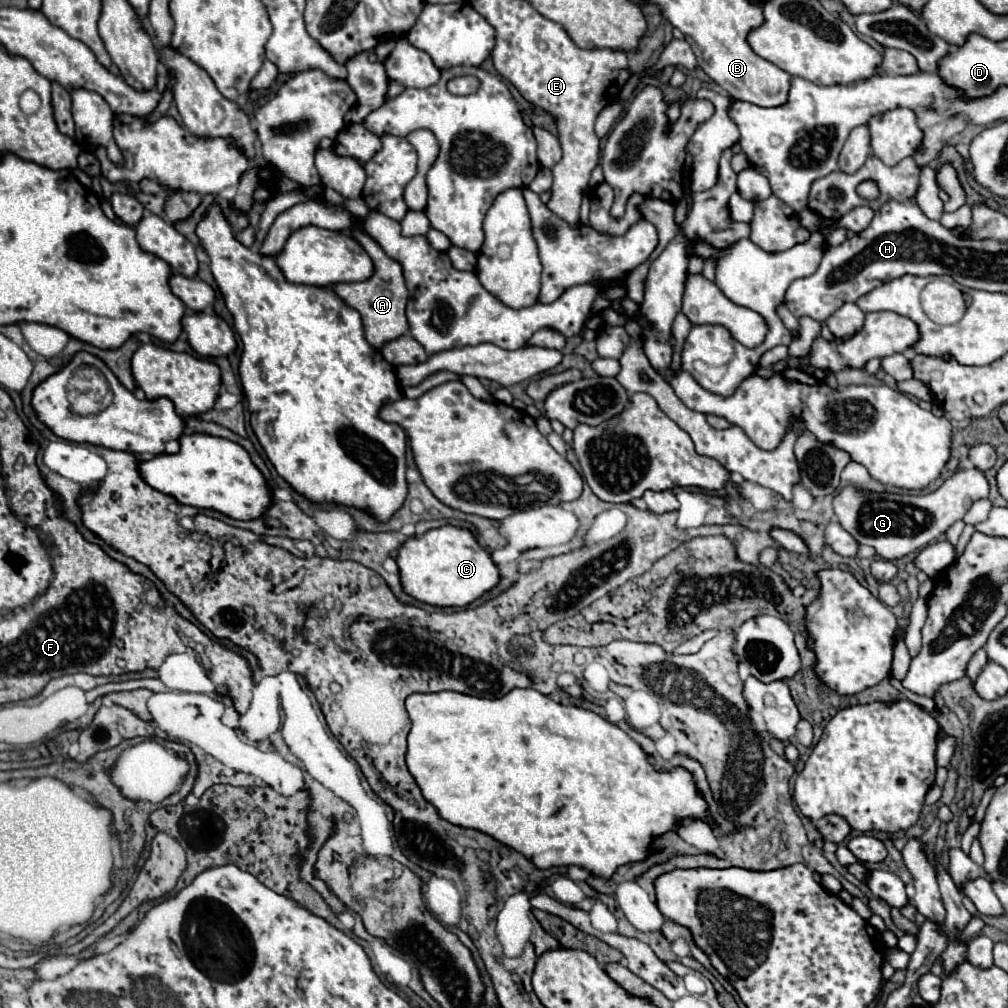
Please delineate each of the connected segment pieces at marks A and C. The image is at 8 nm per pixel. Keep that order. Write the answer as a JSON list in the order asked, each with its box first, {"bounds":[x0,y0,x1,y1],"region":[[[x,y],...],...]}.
[{"bounds":[333,224,409,348],"region":[[[359,224],[359,228],[351,230],[351,236],[363,246],[363,250],[371,256],[375,272],[371,278],[367,278],[365,282],[341,282],[333,286],[333,292],[347,304],[353,306],[363,320],[363,330],[365,330],[365,340],[373,346],[373,348],[383,348],[387,342],[403,336],[409,332],[409,322],[405,316],[405,306],[409,300],[409,290],[405,286],[405,278],[403,278],[403,268],[397,260],[389,258],[381,246],[363,230],[363,226]]]},{"bounds":[395,524,501,606],"region":[[[451,524],[409,538],[395,560],[399,564],[403,590],[431,606],[469,606],[501,582],[501,574],[491,552],[483,548],[467,528]]]}]

